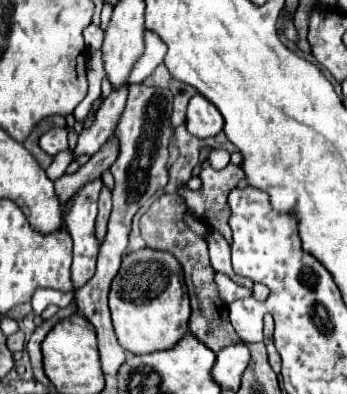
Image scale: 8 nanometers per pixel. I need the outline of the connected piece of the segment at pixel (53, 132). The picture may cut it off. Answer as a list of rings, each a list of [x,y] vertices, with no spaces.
[[[51,128],[39,138],[39,146],[43,152],[55,156],[67,148],[67,130],[65,128]]]

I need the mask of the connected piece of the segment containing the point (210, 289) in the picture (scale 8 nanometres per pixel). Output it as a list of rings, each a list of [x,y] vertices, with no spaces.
[[[163,194],[159,196],[151,208],[141,216],[141,236],[147,242],[149,248],[157,250],[169,250],[185,268],[185,284],[191,298],[191,318],[189,318],[189,330],[213,352],[219,352],[221,348],[239,342],[237,332],[233,330],[229,316],[227,316],[227,304],[219,298],[219,290],[215,284],[215,270],[209,262],[207,242],[205,238],[197,236],[189,226],[185,224],[185,212],[187,204],[179,194]]]

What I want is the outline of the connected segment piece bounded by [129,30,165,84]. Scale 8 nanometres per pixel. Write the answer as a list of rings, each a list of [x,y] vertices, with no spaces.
[[[147,30],[145,32],[145,52],[143,52],[141,60],[137,62],[137,66],[133,66],[129,84],[143,82],[163,62],[163,56],[165,56],[165,44],[161,42],[161,38],[157,38],[157,34]]]

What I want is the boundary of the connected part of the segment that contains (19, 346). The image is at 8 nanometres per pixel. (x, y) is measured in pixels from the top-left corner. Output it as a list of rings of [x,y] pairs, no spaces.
[[[17,330],[15,334],[11,334],[7,338],[7,346],[11,352],[21,352],[25,348],[25,334],[21,330]]]

